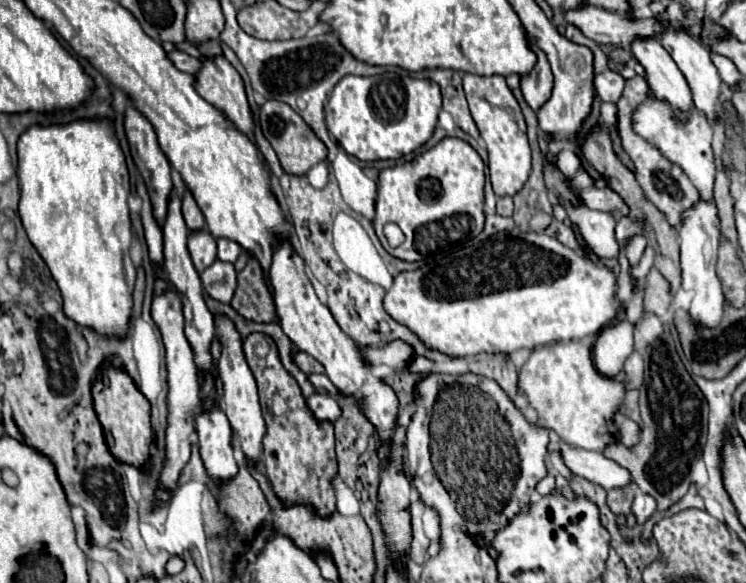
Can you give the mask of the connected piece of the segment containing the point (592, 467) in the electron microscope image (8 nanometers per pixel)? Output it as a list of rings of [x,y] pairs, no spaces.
[[[562,446],[558,452],[564,464],[576,476],[582,476],[606,490],[620,488],[630,482],[630,472],[626,468],[620,468],[616,462],[608,460],[600,452],[588,452],[588,450],[572,448],[572,446]]]

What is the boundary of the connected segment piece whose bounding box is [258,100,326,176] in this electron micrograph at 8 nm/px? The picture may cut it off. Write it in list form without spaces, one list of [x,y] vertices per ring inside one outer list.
[[[266,100],[262,106],[258,106],[258,124],[266,140],[276,150],[280,164],[288,174],[298,174],[298,176],[306,174],[308,168],[326,160],[324,142],[312,132],[312,128],[308,128],[308,124],[304,124],[304,120],[288,104],[278,102],[278,100]]]

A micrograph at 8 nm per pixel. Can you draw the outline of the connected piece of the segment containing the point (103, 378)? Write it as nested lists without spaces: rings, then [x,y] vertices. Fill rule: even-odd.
[[[102,368],[92,388],[94,410],[104,430],[104,438],[112,456],[118,462],[130,464],[138,470],[146,470],[150,460],[150,444],[152,444],[152,428],[150,428],[150,402],[142,396],[142,392],[134,386],[130,376],[118,368]]]

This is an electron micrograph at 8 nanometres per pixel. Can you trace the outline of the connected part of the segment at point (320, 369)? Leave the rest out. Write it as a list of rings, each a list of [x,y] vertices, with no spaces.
[[[300,350],[292,352],[292,360],[304,374],[312,374],[312,372],[324,374],[324,366],[318,360],[312,360],[312,356],[308,356],[306,352],[300,352]]]

